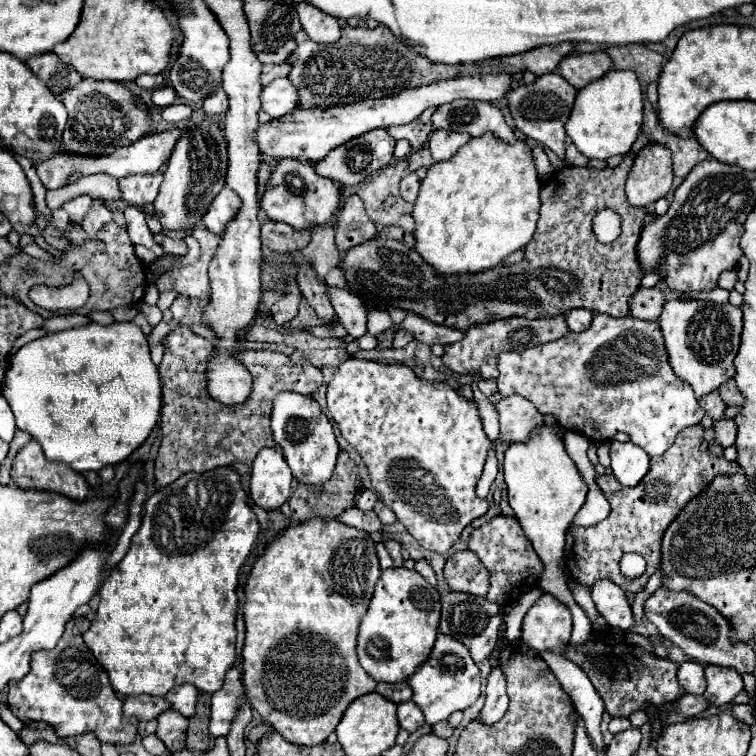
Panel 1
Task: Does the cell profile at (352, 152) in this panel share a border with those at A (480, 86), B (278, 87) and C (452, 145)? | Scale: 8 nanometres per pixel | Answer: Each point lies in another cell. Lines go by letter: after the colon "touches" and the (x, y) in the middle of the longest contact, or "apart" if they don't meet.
A: touches (345, 142)
B: apart
C: apart

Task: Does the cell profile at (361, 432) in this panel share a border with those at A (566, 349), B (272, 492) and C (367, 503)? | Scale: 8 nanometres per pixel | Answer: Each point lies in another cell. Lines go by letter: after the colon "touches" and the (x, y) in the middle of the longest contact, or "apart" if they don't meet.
A: touches (527, 400)
B: apart
C: touches (374, 493)

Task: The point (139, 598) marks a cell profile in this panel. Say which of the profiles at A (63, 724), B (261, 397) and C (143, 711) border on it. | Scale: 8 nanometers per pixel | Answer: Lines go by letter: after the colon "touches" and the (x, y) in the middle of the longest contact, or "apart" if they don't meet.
A: touches (99, 662)
B: touches (193, 471)
C: touches (143, 693)

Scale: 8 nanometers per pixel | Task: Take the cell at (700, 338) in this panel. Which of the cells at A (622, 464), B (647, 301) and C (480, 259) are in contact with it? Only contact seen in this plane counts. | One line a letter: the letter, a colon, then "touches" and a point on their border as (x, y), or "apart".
A: apart
B: touches (661, 311)
C: apart

